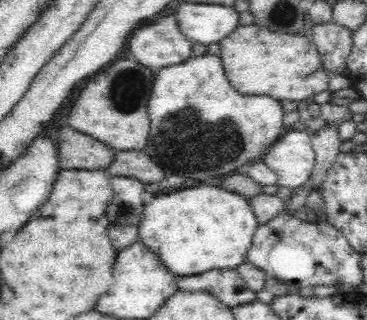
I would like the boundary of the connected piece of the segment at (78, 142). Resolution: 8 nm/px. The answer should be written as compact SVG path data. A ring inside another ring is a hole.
M72 128L58 132L57 144L60 169L106 170L117 154L114 148Z

